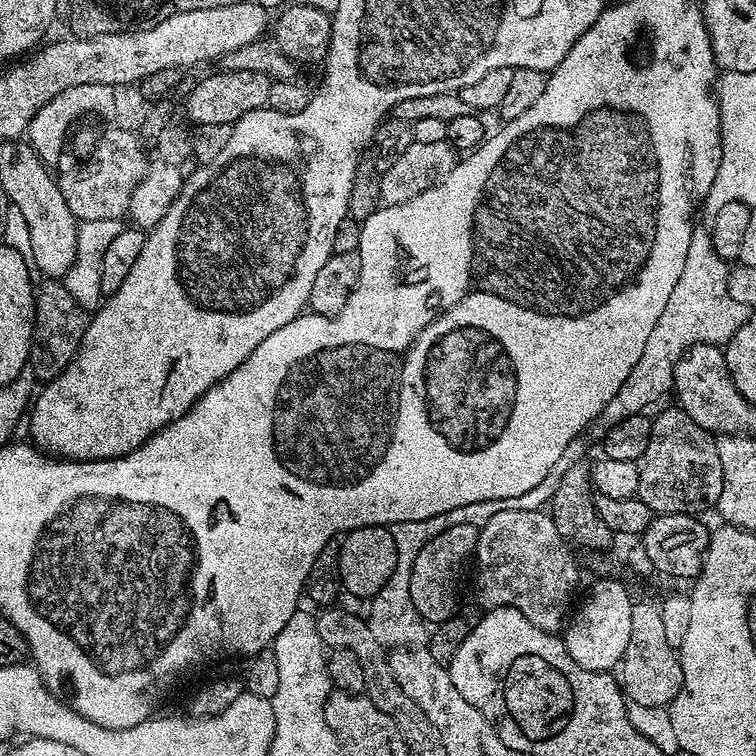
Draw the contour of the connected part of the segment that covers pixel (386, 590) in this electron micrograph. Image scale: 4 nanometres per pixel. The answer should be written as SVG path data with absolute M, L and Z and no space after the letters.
M584 438L572 440L570 446L566 446L566 450L562 450L562 458L558 458L558 462L554 462L554 470L550 470L550 474L546 474L546 478L542 478L542 482L538 482L538 486L534 486L534 490L530 490L526 494L518 494L518 498L470 502L470 506L455 508L446 514L438 514L434 518L426 518L418 522L398 522L391 525L390 531L394 538L398 562L394 566L394 574L390 578L390 582L386 582L386 586L382 586L382 590L377 596L371 597L372 609L366 612L366 619L370 630L374 633L374 638L378 638L378 642L384 645L385 649L392 650L397 646L415 645L419 641L416 639L420 635L420 639L425 635L425 621L421 620L418 610L414 610L414 602L410 598L410 570L414 566L414 558L418 558L418 550L422 550L422 546L426 546L426 542L430 542L430 538L442 534L442 530L446 530L450 526L459 524L482 526L486 522L490 522L490 518L494 518L494 514L498 514L502 510L541 511L551 501L554 490L558 490L558 482L562 482L562 474L566 474L566 470L570 470L575 464L581 463L585 459L584 451L587 448L588 444Z

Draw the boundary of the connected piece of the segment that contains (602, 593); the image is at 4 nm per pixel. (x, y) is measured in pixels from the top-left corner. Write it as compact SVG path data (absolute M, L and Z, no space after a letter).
M600 580L584 596L584 601L571 613L562 639L570 658L591 672L612 672L626 654L630 642L630 614L634 597L620 580Z

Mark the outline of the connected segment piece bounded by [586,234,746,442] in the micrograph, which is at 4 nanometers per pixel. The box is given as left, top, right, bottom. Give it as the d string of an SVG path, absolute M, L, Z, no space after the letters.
M693 234L690 238L690 250L686 258L686 266L682 266L682 275L678 278L678 286L670 293L666 307L658 318L650 338L646 338L646 346L642 349L642 358L634 362L634 370L630 370L630 378L622 382L618 394L606 402L606 406L588 425L587 435L592 435L596 442L603 441L604 433L624 416L639 416L655 400L673 391L672 375L676 363L683 358L689 348L695 344L715 344L724 346L744 324L746 310L728 293L729 261L713 254L712 242L707 235Z

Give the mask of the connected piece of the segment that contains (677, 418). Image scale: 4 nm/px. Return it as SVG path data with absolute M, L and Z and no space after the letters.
M679 406L655 413L650 446L639 460L636 499L646 502L653 514L704 514L722 494L722 458L718 458L713 433L702 430Z

